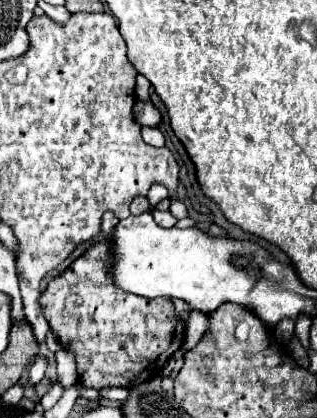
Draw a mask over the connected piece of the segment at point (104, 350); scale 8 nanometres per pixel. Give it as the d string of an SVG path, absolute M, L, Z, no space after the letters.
M93 244L81 258L77 258L61 276L53 278L47 290L41 294L41 306L45 320L57 334L63 348L71 348L77 356L79 382L87 388L101 390L105 386L131 388L141 384L149 376L157 374L169 360L169 356L181 348L185 336L185 324L177 318L171 300L167 298L143 298L121 290L111 280L111 248L109 244Z

